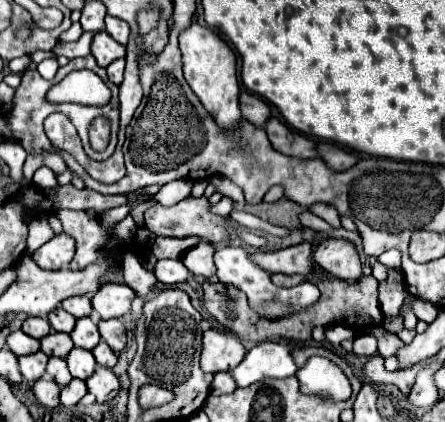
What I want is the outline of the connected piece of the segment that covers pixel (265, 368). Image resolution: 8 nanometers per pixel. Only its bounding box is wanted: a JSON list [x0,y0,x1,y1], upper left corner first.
[231,342,297,386]

